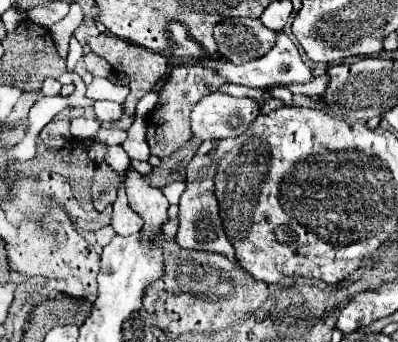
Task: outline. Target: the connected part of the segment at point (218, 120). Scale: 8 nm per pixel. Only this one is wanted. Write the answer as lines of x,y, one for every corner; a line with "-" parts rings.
218,92
208,94
192,110
192,136
202,142
238,136
258,112
260,108
250,98
232,98

